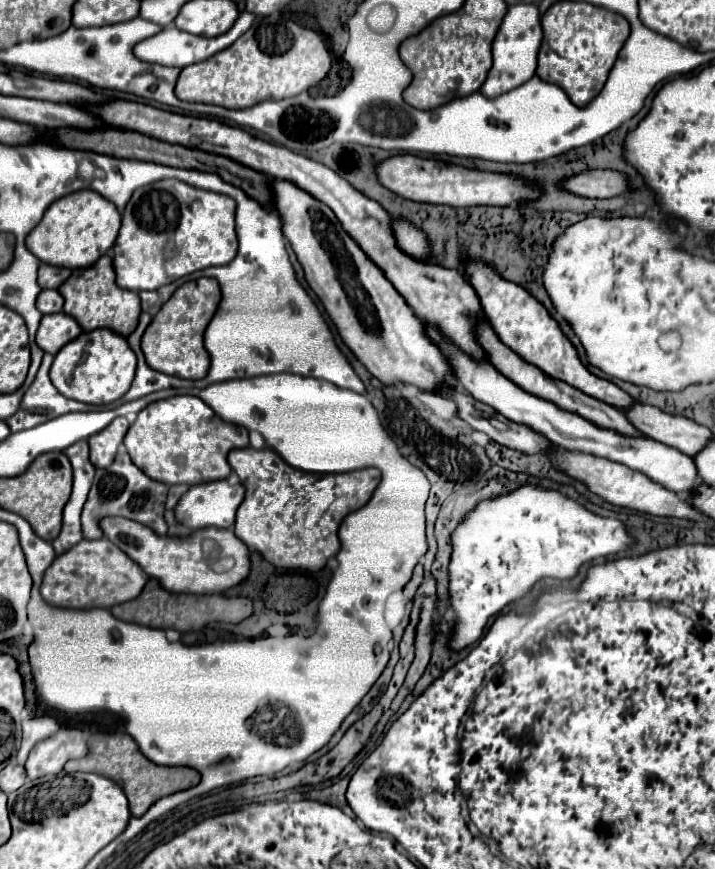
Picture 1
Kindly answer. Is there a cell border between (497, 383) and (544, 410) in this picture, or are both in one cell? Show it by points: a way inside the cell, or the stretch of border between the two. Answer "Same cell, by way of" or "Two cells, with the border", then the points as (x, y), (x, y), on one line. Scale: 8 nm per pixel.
Same cell, by way of (520, 403)

